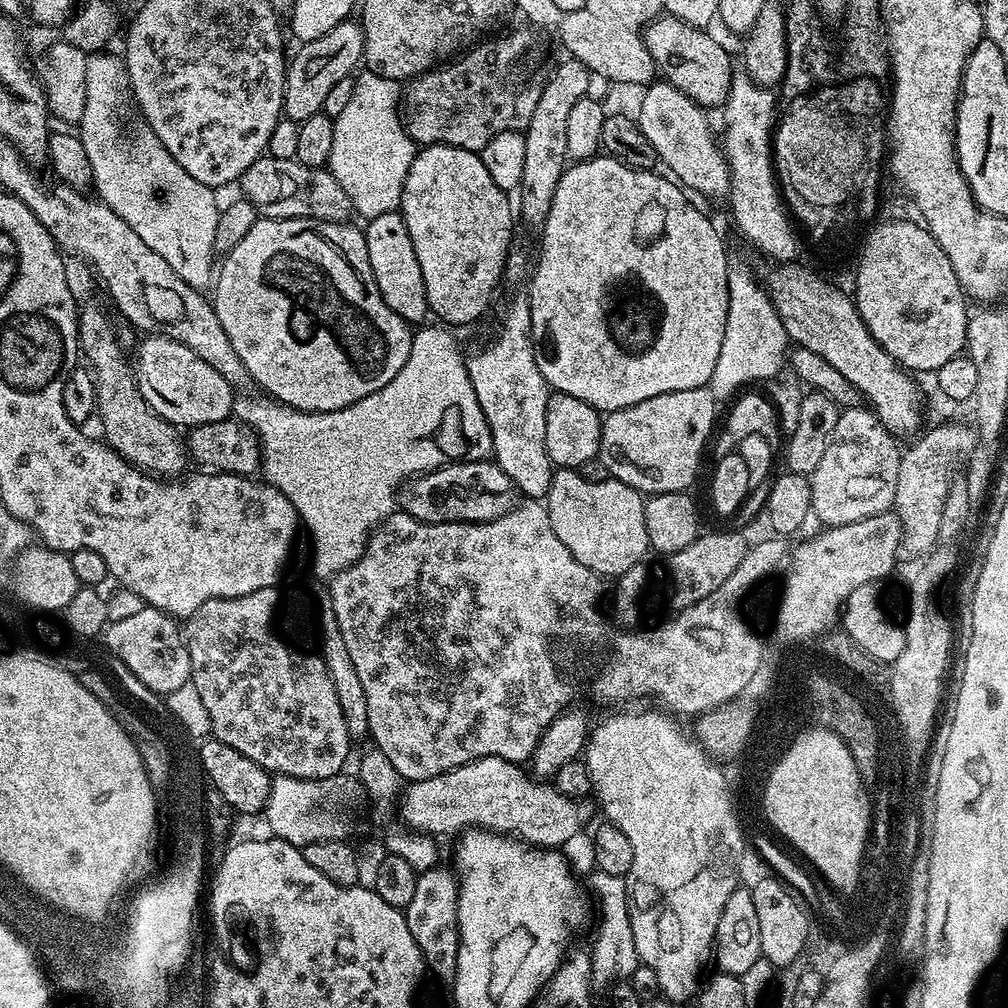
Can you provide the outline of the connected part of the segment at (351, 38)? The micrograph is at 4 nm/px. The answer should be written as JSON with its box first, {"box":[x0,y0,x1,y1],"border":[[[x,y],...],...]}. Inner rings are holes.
{"box":[283,18,364,122],"border":[[[349,18],[334,26],[334,30],[322,34],[322,38],[301,43],[299,47],[296,57],[287,61],[284,78],[283,115],[295,122],[321,111],[330,89],[361,67],[364,59],[364,29],[355,19]]]}

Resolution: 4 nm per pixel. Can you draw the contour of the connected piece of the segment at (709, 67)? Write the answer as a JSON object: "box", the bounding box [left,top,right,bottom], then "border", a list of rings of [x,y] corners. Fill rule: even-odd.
{"box":[644,14,732,110],"border":[[[661,14],[644,25],[644,45],[656,63],[656,71],[667,83],[705,110],[719,109],[732,85],[732,56],[711,36],[711,31],[695,28],[678,18]]]}

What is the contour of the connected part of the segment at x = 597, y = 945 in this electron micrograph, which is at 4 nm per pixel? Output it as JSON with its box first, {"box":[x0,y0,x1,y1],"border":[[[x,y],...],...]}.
{"box":[590,871,640,995],"border":[[[595,871],[592,875],[592,888],[600,906],[600,920],[594,938],[594,946],[590,948],[592,958],[591,988],[593,995],[609,995],[616,984],[631,979],[638,968],[640,955],[634,944],[633,926],[630,923],[628,883],[623,876]]]}

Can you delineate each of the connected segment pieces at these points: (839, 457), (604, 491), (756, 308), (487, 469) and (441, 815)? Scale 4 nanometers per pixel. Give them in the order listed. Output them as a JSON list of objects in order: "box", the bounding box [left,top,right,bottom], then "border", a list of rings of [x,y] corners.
[{"box":[811,407,901,526],"border":[[[867,407],[845,408],[838,418],[838,426],[834,426],[832,441],[826,446],[826,454],[822,454],[822,462],[812,472],[812,510],[811,515],[821,520],[824,526],[842,526],[850,522],[858,522],[862,518],[877,516],[889,511],[896,502],[898,486],[898,466],[901,449],[896,448],[897,437],[882,426],[876,413]]]},{"box":[546,468,649,578],"border":[[[562,468],[553,474],[546,497],[546,507],[550,526],[554,526],[554,534],[558,534],[562,546],[570,550],[572,557],[582,562],[582,566],[597,572],[601,578],[617,578],[631,567],[639,565],[644,555],[649,555],[644,501],[645,497],[641,493],[626,486],[621,480],[609,478],[602,482],[586,482],[586,478],[582,478],[579,471]]]},{"box":[710,271,790,401],"border":[[[729,271],[726,334],[722,338],[722,350],[718,350],[718,362],[710,381],[715,400],[727,401],[749,386],[779,377],[789,348],[790,341],[782,326],[782,318],[778,318],[761,281],[759,284],[748,272]]]},{"box":[398,459,517,524],"border":[[[491,459],[449,462],[433,472],[421,472],[413,476],[398,492],[399,507],[423,524],[485,524],[494,518],[502,518],[502,514],[516,507],[517,503],[517,487]]]},{"box":[398,756,593,850],"border":[[[487,756],[434,778],[411,781],[398,800],[400,816],[411,831],[427,833],[433,838],[441,838],[447,832],[487,828],[489,832],[515,834],[525,844],[549,850],[559,849],[574,834],[589,827],[593,805],[588,805],[587,799],[562,794],[555,783],[545,782],[524,770],[509,760]]]}]

